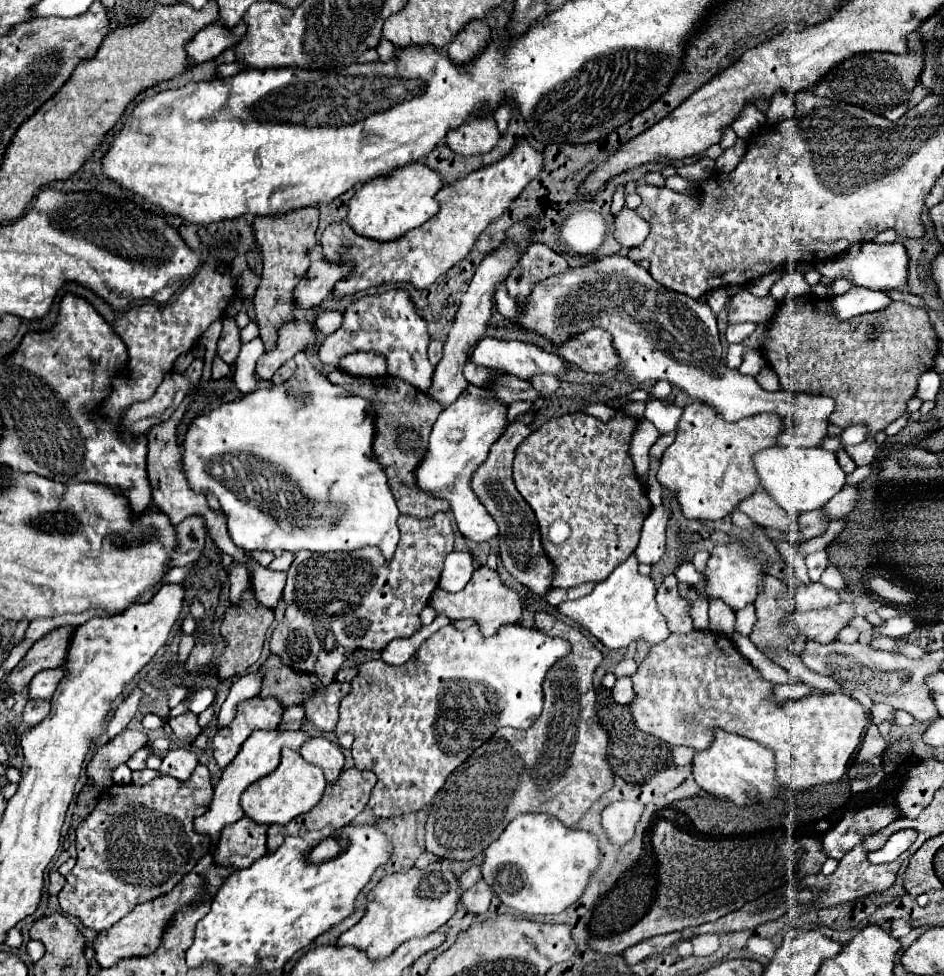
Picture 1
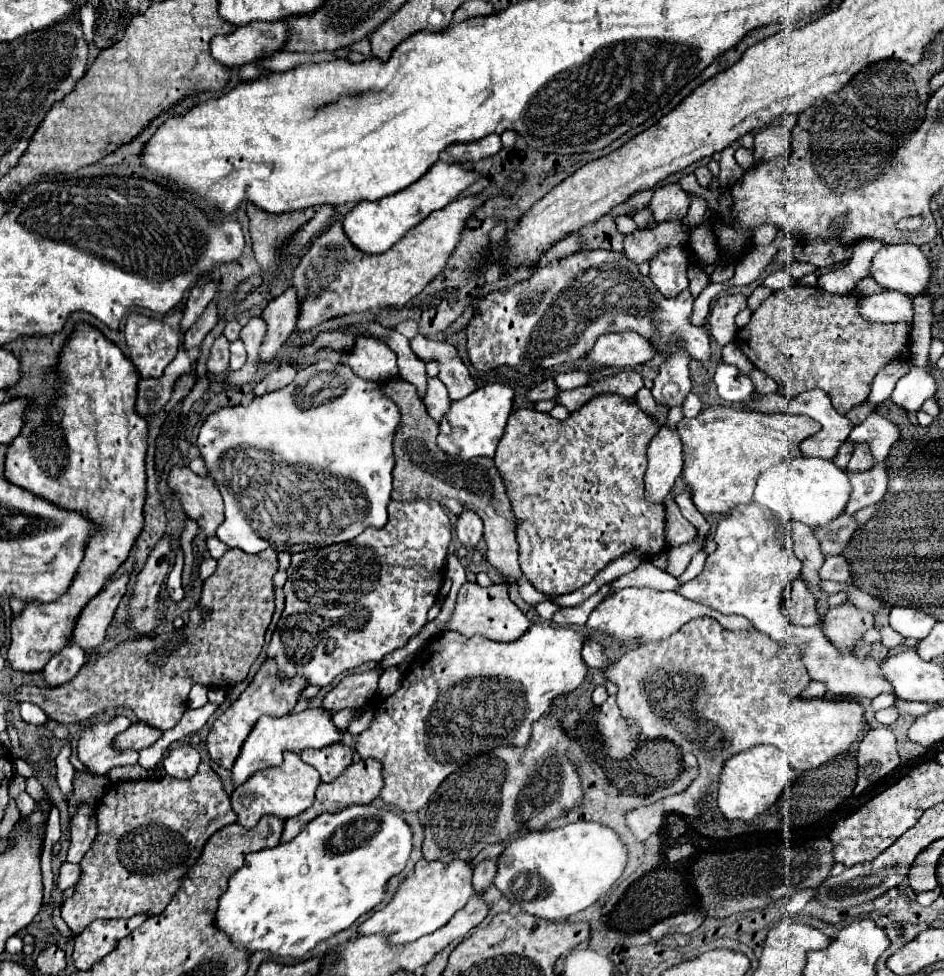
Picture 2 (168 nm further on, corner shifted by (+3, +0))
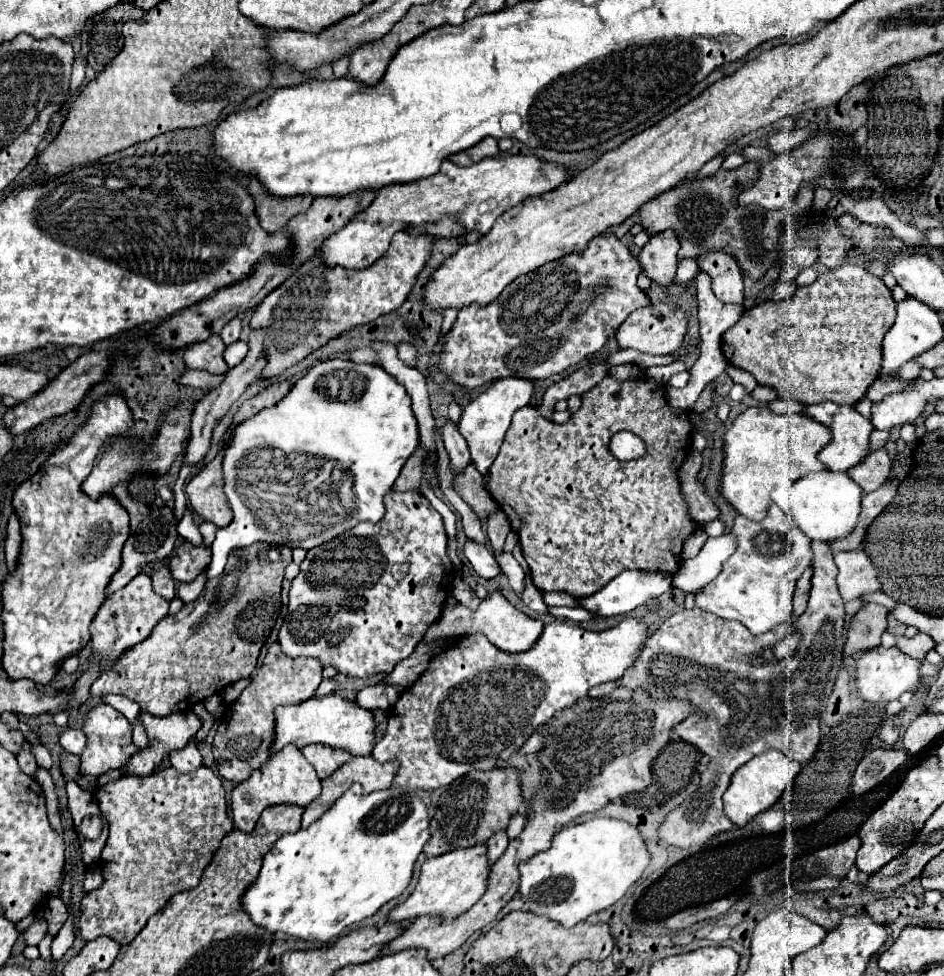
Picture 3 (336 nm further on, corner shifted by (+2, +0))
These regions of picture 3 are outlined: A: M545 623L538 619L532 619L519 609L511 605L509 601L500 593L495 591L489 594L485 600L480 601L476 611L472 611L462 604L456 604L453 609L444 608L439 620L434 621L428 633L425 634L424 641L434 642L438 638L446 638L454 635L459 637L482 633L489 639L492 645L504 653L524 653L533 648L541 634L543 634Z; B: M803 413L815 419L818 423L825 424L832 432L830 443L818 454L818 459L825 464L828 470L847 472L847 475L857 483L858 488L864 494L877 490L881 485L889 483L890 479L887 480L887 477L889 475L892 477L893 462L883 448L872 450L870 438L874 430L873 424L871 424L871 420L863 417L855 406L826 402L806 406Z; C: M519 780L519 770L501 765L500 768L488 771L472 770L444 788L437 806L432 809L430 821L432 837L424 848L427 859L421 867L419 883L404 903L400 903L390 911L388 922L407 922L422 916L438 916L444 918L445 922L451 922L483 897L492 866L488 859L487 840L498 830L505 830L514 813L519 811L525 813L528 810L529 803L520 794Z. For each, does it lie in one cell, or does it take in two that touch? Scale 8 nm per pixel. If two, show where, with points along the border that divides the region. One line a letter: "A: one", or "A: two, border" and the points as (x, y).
A: one
B: two, border (873, 451), (859, 464), (855, 464), (845, 471)
C: two, border (485, 844), (479, 842), (427, 858)

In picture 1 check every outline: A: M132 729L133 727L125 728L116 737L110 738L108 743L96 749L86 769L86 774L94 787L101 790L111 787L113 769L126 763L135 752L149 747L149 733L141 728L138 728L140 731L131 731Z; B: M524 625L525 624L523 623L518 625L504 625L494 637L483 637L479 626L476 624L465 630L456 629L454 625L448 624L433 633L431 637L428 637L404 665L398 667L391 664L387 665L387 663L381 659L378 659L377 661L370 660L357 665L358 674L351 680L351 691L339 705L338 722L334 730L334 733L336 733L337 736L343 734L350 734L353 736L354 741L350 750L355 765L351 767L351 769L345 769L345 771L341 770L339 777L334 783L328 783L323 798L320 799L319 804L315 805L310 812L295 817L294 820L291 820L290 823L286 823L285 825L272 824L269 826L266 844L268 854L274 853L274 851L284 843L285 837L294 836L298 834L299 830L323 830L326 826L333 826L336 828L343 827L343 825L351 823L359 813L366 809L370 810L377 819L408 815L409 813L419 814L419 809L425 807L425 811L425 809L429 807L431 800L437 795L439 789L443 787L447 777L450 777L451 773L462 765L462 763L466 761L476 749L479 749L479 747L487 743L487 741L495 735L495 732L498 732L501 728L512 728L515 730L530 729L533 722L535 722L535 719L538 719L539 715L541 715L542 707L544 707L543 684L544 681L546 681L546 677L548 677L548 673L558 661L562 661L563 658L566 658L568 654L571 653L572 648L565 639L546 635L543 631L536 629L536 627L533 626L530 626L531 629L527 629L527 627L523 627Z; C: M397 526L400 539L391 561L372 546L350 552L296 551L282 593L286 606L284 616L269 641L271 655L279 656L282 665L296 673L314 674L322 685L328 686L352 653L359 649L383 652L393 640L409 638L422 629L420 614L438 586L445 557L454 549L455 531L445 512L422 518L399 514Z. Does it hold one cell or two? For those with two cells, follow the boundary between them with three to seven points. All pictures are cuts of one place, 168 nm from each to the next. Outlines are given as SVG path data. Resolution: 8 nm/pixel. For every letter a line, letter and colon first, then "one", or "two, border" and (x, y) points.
A: one
B: two, border (354, 767), (370, 770), (376, 777), (367, 801), (367, 808)
C: one

